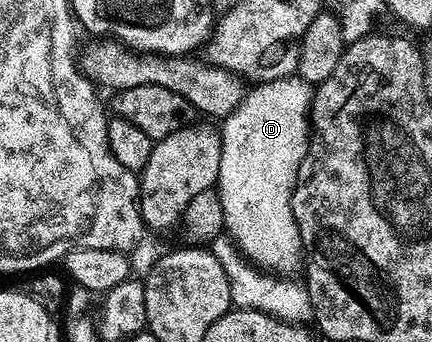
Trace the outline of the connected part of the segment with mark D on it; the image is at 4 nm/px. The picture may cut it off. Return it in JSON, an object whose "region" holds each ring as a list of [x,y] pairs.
{"region":[[[301,77],[267,79],[243,94],[237,109],[225,116],[221,124],[222,152],[216,190],[223,205],[223,221],[229,238],[249,262],[274,273],[290,271],[304,255],[304,231],[294,216],[290,202],[294,196],[294,182],[310,146],[312,122],[312,87]]]}

